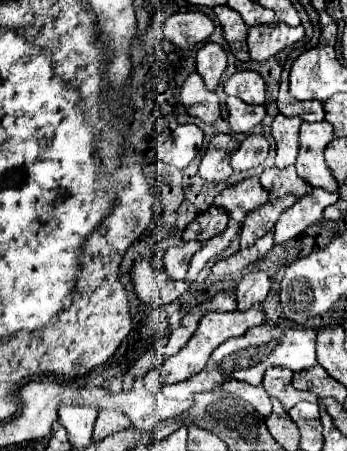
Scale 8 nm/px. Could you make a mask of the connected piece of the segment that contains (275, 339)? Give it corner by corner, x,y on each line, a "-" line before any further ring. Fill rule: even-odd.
261,324
257,328
251,328
247,334
223,342
213,354
211,360
207,362
207,368
199,374
195,374
191,380
173,384
169,392
173,392
173,398
179,396
189,396
195,392
211,392
219,388
225,380
243,380
247,384
259,386
263,380
263,374
271,366
283,366
293,372
301,372
303,368
311,368
317,364
317,354
315,354
315,336
317,332
307,332
307,330
285,330
281,326
273,324

